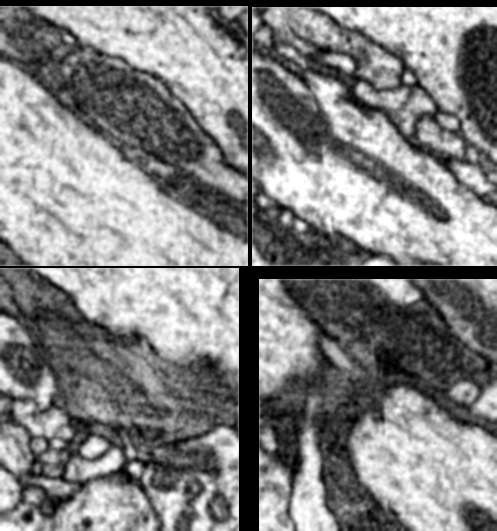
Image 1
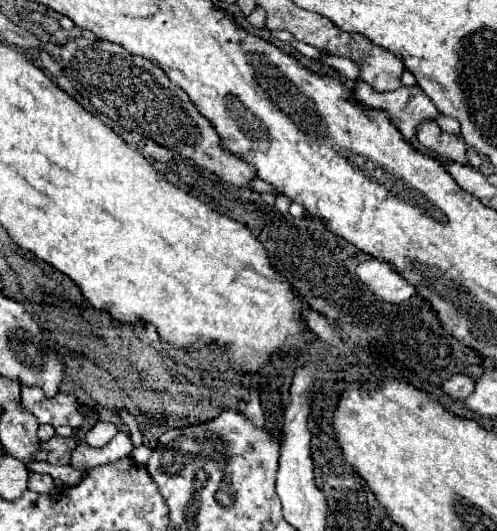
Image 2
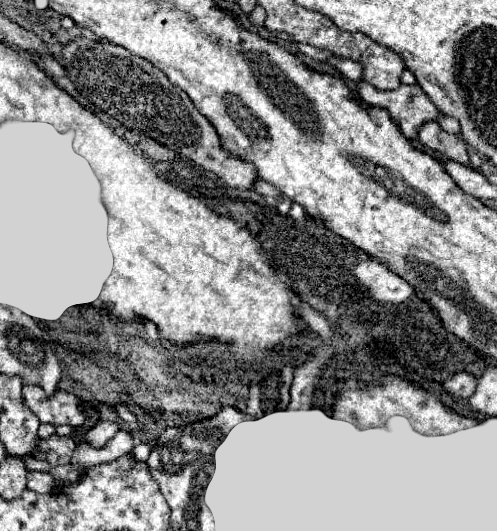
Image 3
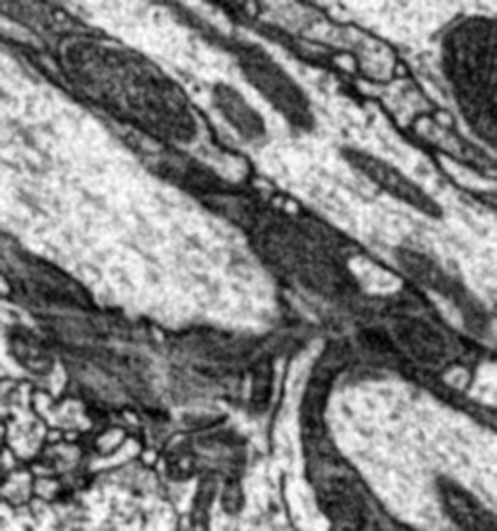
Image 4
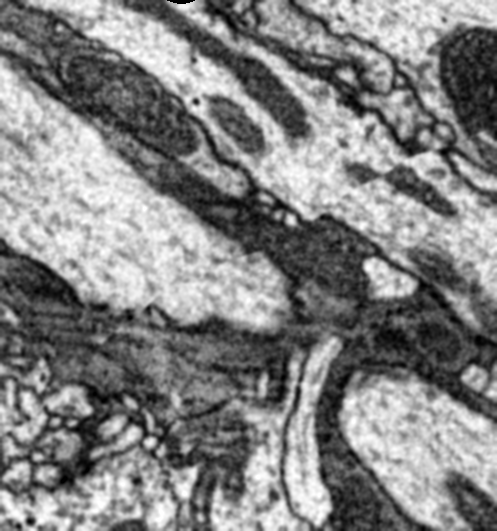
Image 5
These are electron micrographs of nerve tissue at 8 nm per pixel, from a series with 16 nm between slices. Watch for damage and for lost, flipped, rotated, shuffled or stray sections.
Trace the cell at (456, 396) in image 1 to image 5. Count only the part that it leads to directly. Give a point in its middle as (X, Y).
(474, 377)

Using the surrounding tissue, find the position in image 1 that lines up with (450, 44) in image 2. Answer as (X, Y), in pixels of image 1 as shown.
(451, 41)

